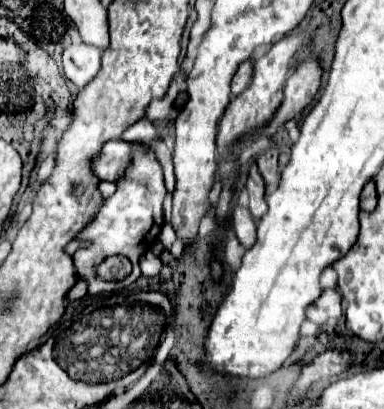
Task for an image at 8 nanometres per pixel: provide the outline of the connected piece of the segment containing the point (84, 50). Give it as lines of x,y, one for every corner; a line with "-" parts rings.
71,42
63,50
63,66
67,62
67,78
77,84
77,88
83,88
99,70
101,62
101,50
85,44
85,42

